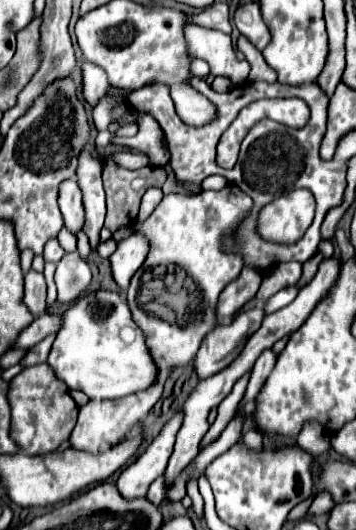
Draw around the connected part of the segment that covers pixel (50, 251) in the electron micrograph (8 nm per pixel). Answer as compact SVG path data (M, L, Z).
M57 239L49 241L49 245L45 245L45 251L43 251L45 261L49 261L49 263L59 263L63 255L65 255L65 251L63 251L63 247L59 245Z

